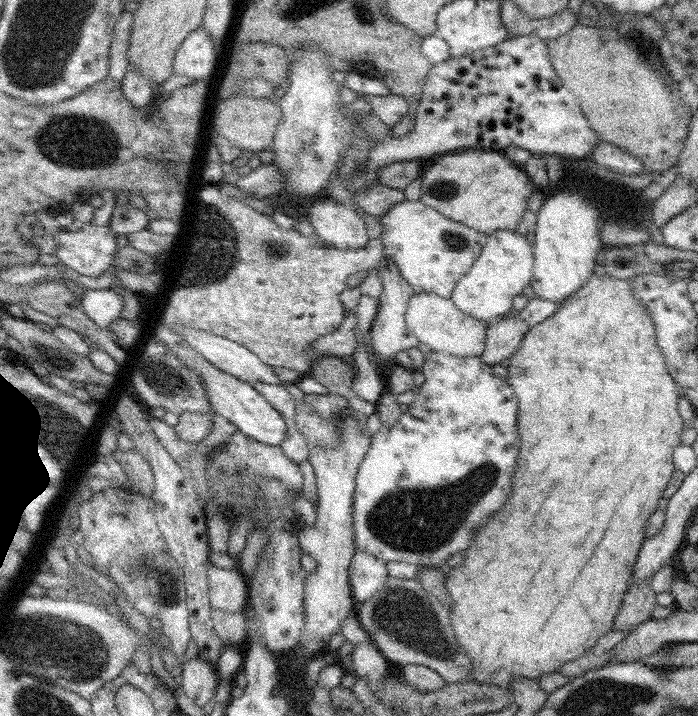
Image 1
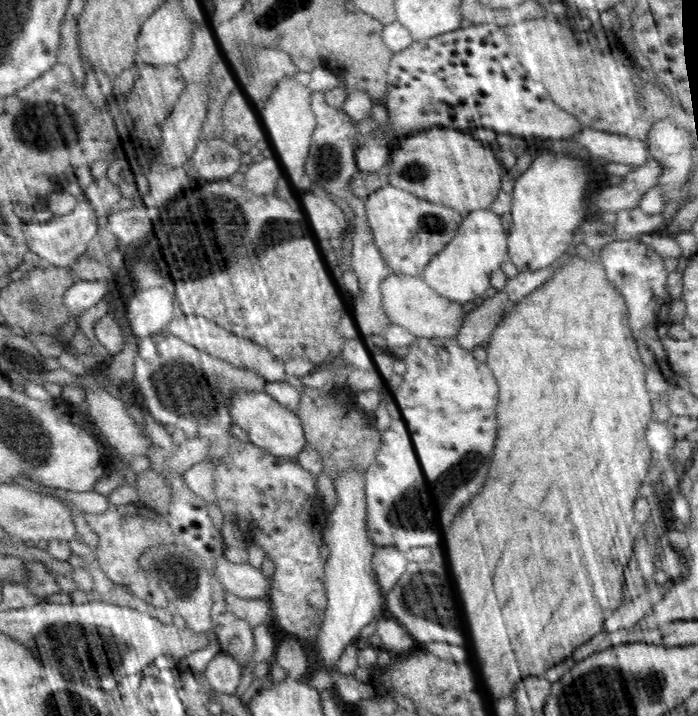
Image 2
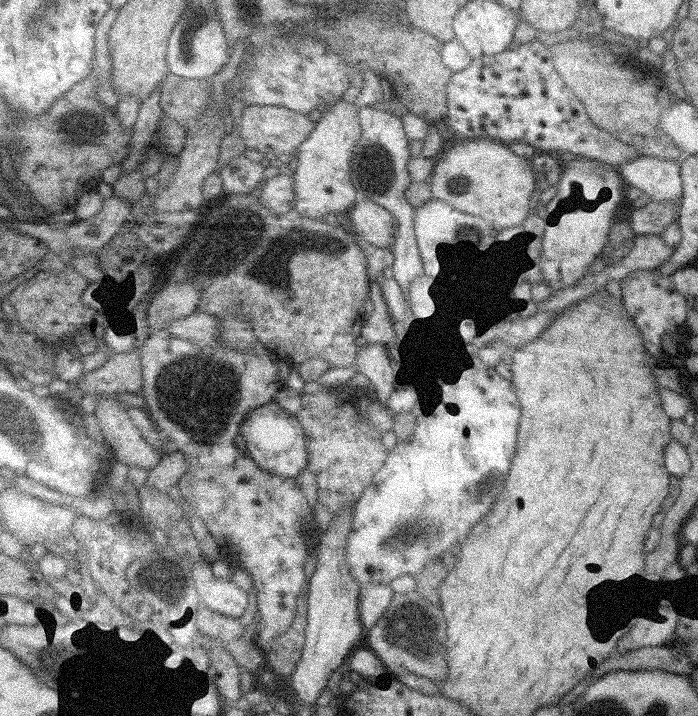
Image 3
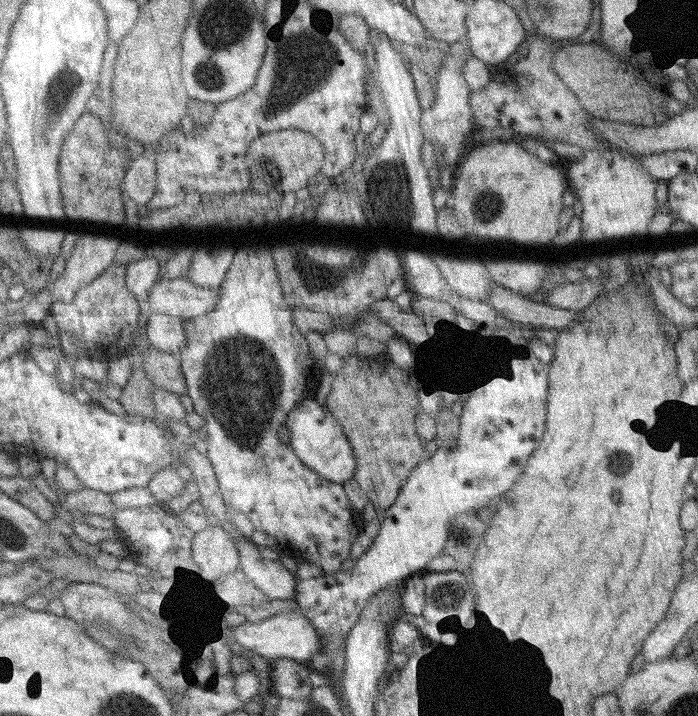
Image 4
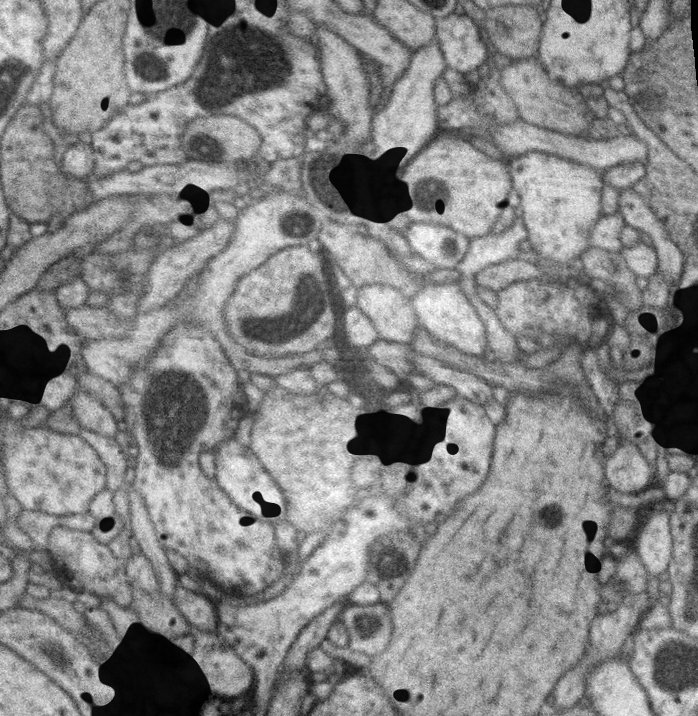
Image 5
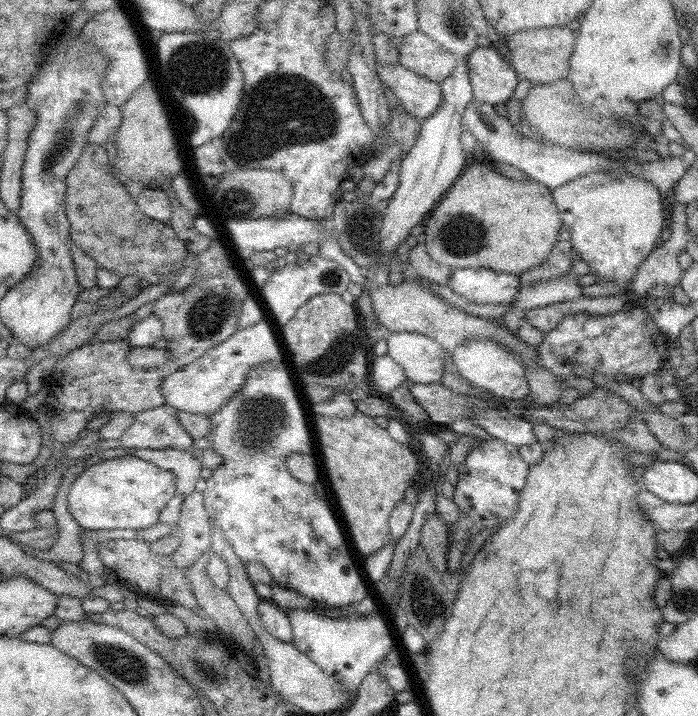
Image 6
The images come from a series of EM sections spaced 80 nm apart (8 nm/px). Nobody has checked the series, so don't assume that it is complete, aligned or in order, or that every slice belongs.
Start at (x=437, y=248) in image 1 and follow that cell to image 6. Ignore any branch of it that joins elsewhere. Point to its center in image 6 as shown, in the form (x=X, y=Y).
(x=481, y=286)

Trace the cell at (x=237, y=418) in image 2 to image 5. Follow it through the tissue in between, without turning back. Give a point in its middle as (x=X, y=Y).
(x=236, y=470)

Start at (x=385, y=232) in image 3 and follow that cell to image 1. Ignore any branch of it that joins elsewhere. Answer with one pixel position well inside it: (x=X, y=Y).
(x=342, y=228)

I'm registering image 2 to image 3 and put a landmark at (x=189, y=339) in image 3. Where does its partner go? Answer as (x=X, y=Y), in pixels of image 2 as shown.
(x=178, y=337)

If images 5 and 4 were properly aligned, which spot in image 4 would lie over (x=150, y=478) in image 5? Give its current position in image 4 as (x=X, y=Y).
(x=222, y=452)

